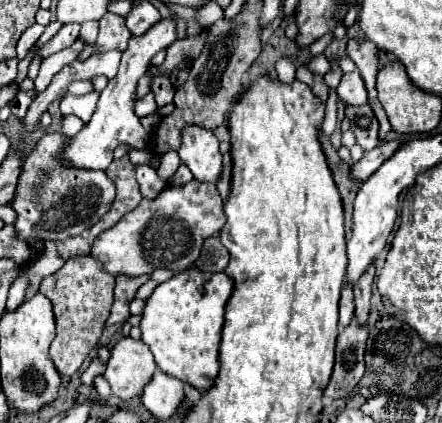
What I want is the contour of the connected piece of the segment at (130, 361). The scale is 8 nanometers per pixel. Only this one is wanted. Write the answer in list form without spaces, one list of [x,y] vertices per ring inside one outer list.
[[[121,338],[109,356],[105,378],[115,396],[131,400],[141,396],[143,386],[151,380],[157,364],[147,344],[133,338]]]

